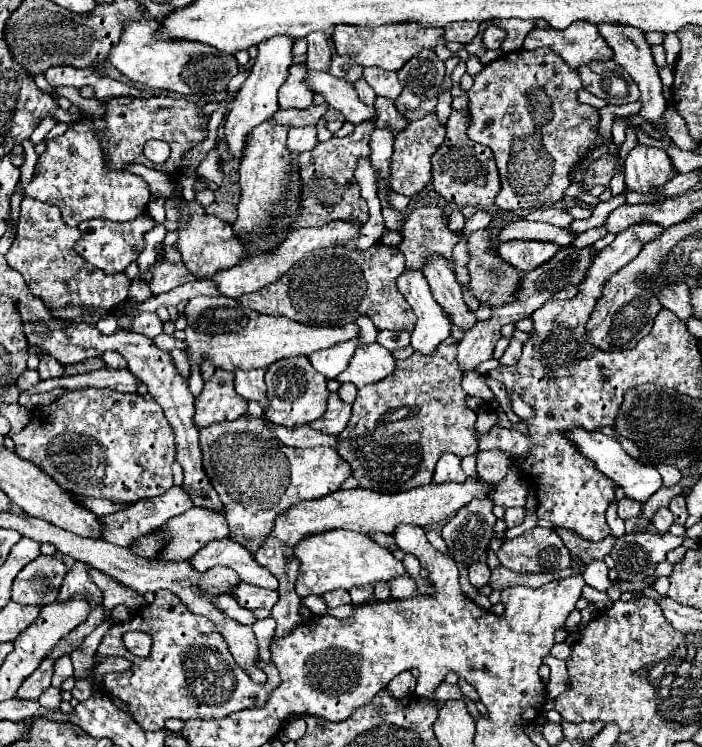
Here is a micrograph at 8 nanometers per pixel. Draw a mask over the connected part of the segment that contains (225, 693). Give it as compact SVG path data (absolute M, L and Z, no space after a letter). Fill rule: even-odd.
M157 591L155 597L155 603L145 609L139 609L131 621L115 623L103 635L101 645L95 653L95 661L107 657L125 657L131 661L131 667L127 671L107 673L101 679L101 687L109 697L115 697L125 703L133 719L145 731L161 729L169 717L183 721L221 719L229 713L255 707L257 699L259 705L263 705L267 701L267 695L280 685L279 672L273 663L262 661L262 668L268 671L267 683L253 683L245 669L241 669L233 661L233 655L227 651L225 639L221 637L221 633L217 633L215 625L207 617L193 615L173 593ZM131 629L139 629L153 635L153 649L147 659L131 655L125 649L123 633Z

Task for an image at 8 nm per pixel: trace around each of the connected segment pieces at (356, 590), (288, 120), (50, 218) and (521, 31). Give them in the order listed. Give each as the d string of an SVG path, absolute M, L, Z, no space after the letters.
M353 587L349 590L349 594L352 599L352 603L364 603L370 600L374 596L372 588Z
M311 105L309 109L279 109L273 119L281 125L289 127L307 127L307 125L317 125L317 121L327 113L329 105Z
M25 197L21 203L15 241L5 255L7 265L23 275L27 287L39 299L43 299L47 309L59 309L65 305L113 309L123 305L127 301L131 281L125 273L105 275L101 269L95 269L91 273L91 265L83 257L77 257L77 253L73 251L73 243L79 237L79 229L67 227L55 205Z
M497 19L495 21L501 29L507 31L507 39L501 45L501 51L509 53L509 51L519 51L523 47L525 37L529 35L529 31L537 29L537 25L533 21L523 21L523 19Z

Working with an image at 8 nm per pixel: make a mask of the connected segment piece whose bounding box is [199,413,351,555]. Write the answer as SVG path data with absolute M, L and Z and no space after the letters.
M247 413L235 421L201 429L199 433L201 455L205 459L203 469L225 505L231 539L241 543L251 555L255 555L273 531L277 515L301 501L339 491L351 475L351 465L335 449L295 449L267 435L271 435L267 423L263 419L247 417Z

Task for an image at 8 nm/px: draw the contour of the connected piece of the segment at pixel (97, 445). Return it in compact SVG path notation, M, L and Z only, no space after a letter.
M111 389L65 391L59 401L33 415L29 425L13 435L15 453L35 463L45 475L69 493L97 499L117 499L137 503L157 497L173 487L171 465L175 461L175 437L163 409L155 401L145 401L139 393L117 393Z

